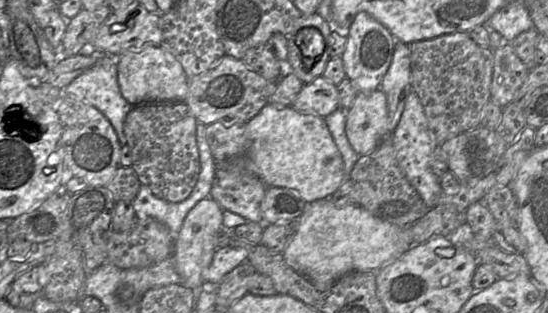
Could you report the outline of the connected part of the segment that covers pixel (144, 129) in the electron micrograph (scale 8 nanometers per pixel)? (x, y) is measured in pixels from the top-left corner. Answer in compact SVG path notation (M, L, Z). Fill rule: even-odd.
M184 102L140 104L126 115L123 131L131 151L131 167L141 185L147 186L156 197L178 203L193 191L200 174L196 124Z

